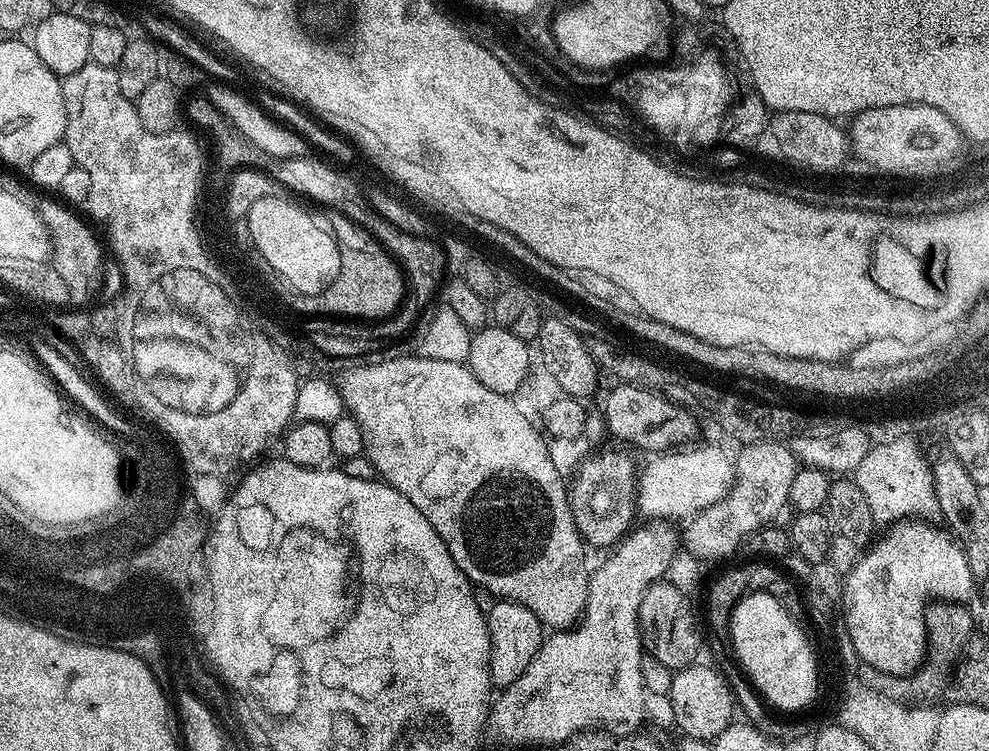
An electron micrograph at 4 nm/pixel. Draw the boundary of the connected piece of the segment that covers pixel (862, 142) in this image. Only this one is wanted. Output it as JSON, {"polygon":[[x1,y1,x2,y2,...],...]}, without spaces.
{"polygon":[[895,104,871,108,851,117,850,142,853,151,860,154,859,159,871,165,880,164,880,168,892,168,892,172,928,172,928,168,936,168,940,160,948,160,959,147,958,140,962,131,941,108,934,104]]}

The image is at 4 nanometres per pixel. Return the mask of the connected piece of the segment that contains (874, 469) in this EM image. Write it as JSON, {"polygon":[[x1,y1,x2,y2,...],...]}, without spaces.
{"polygon":[[902,440,896,446,876,450,861,464,859,474,852,480,862,494,862,502,877,518,894,516,897,521,907,518,932,518,932,515,937,515,938,504,932,471,925,468,919,453,908,440]]}

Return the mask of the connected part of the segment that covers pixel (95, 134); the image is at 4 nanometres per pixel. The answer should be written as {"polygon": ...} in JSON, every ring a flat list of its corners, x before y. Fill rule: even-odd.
{"polygon":[[89,62,86,66,82,66,82,70,74,70,74,74,63,77,62,80,62,94,64,95,64,101,66,102,66,130,64,131,63,143,70,146,70,154,74,154,76,159,76,166,86,170,86,173,90,174,90,186,89,198,86,203,86,208,92,211,91,219,93,221,101,220,104,223,104,228,108,231,108,240,112,243,112,252,116,255,116,260,120,263,119,273,122,278,130,278,130,284,138,282,134,276,138,276,138,272,144,274,144,260,148,256,156,256,160,252,164,252,164,256,168,256,164,262,170,262,174,264,174,268,168,268,166,270,166,293,160,297,161,304,168,307,163,313,152,312,148,315,138,316,134,314,134,308,130,306,132,302,128,302,128,312,124,314,124,344,128,344,128,352,132,352,132,356,136,356,136,368,140,368,140,376,144,376,144,380,148,380,148,388,152,388,152,392,156,392,156,396,160,396,160,400,168,400,168,404,176,404,176,408,184,408,184,412,192,412,192,416,156,416,156,420,160,420,160,425,164,424,164,429,167,432,172,432,172,436,176,436,176,440,180,440,180,448,184,448,184,456,188,456,188,464,191,464,192,468,197,468,200,472,224,472,233,467,233,465,240,464,240,461,245,464,251,465,257,458,263,457,264,451,268,448,268,443,271,440,279,441,283,437,286,429,293,423,294,413,290,411,290,392,282,394,280,392,280,398,272,398,272,410,270,412,250,412,250,416,246,416,246,412,232,412,234,408,228,408,230,406,230,398,228,394,232,396,234,390,236,390,236,372,240,372,240,366,242,366,242,356,250,356,250,346,252,346,251,337,257,334,257,329,247,324,247,319,239,319,236,317,236,312,232,310,232,305,228,304,224,299,224,294,220,293,218,289,219,283,217,279,214,279,213,273,209,271,207,267,201,266,197,261,204,260,205,256,200,254,194,254,196,248,194,248,194,235,192,233,192,221,189,219,191,216,191,199,194,197,195,191,200,186,195,179,195,175,198,174,199,157,196,152,196,147,193,147,191,140,187,140,182,135,168,133,168,132,151,132,146,130,146,126,142,126,142,118,138,118,138,110,135,103,126,98,126,94,122,94,121,88,118,87,118,74,115,67,107,68,106,66,96,65],[138,242,140,242,140,248,142,248,142,242,144,242,144,256,142,252,138,252],[224,382,228,382,226,386,226,404,220,406,216,410,216,402,214,402,214,396,218,394,218,388,222,386,224,388]]}

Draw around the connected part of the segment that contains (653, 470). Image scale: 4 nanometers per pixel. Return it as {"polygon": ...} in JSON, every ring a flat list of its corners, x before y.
{"polygon":[[706,444,692,452,653,455,638,476,637,509,649,519,692,518,729,495,736,478,732,457,721,445]]}

